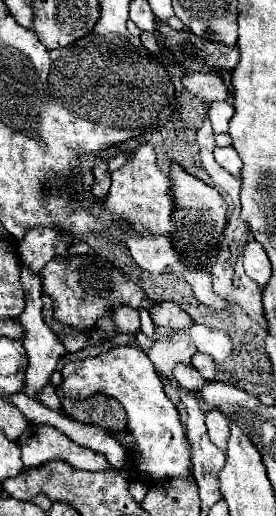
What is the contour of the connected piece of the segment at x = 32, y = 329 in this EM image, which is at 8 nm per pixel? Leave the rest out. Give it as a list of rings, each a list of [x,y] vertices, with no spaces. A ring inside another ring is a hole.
[[[22,268],[22,286],[24,286],[24,292],[26,292],[26,310],[24,314],[20,316],[20,324],[24,328],[24,338],[22,338],[22,344],[26,348],[26,354],[28,354],[28,368],[26,368],[26,382],[24,382],[24,392],[26,396],[38,400],[38,392],[42,392],[42,388],[48,384],[50,380],[50,374],[54,372],[60,356],[66,354],[64,346],[58,342],[58,338],[54,336],[54,332],[44,324],[42,320],[42,282],[38,276],[34,276],[32,272],[26,272]]]

